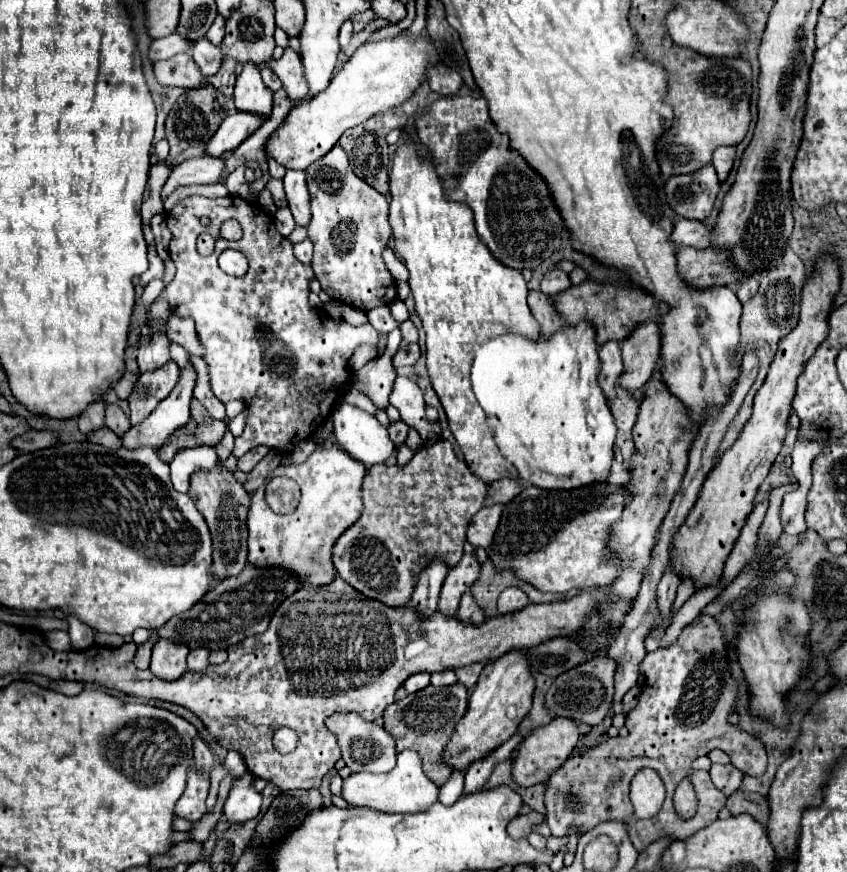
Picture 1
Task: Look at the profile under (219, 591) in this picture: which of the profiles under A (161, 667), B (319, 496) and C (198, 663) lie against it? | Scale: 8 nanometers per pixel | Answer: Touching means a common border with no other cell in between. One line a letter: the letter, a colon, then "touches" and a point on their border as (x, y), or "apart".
A: touches (175, 642)
B: touches (279, 565)
C: touches (200, 647)

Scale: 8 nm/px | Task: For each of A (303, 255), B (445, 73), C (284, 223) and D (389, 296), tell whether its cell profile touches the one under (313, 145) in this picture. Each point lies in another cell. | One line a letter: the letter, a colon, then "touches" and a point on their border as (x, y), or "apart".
A: apart
B: touches (430, 68)
C: apart
D: touches (321, 157)

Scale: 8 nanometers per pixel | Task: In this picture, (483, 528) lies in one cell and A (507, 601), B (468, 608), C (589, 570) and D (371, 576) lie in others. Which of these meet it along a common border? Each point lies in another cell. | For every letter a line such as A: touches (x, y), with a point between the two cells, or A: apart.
A: apart
B: apart
C: touches (497, 526)
D: touches (470, 519)

